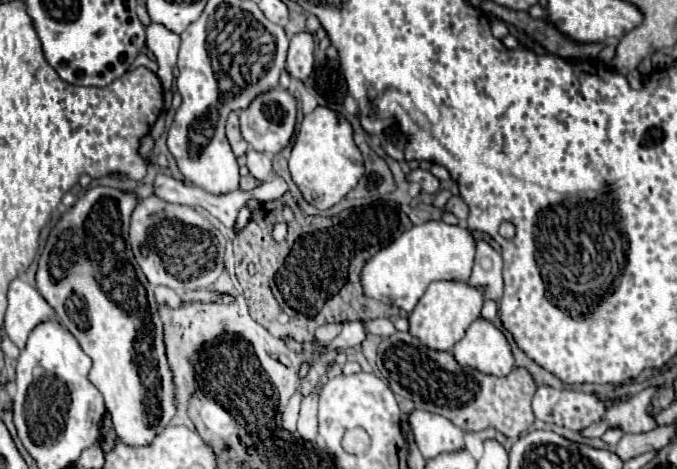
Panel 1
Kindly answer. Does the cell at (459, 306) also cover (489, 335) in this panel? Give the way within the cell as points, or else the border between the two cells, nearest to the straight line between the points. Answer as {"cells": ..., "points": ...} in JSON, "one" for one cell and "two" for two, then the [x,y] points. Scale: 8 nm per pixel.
{"cells":"two","points":[[451,351],[454,345],[464,338],[468,327],[476,319],[481,318]]}

